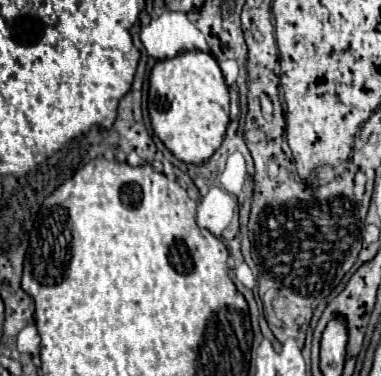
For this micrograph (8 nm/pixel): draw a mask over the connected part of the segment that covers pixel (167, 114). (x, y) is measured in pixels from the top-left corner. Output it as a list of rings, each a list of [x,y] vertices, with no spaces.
[[[193,50],[159,60],[149,76],[149,100],[155,106],[149,108],[153,130],[175,158],[201,164],[221,146],[229,124],[229,86],[209,52]]]

